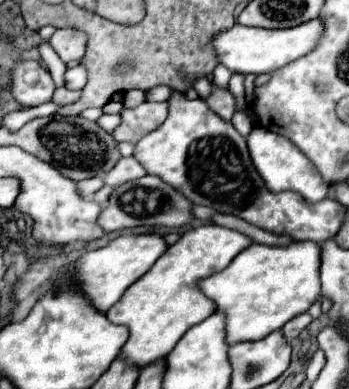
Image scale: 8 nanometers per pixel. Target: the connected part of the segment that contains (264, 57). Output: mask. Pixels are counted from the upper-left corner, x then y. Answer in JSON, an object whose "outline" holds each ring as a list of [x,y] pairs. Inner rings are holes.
{"outline":[[[320,17],[310,19],[298,27],[288,29],[256,29],[256,27],[244,27],[234,25],[232,29],[220,33],[214,37],[212,45],[218,51],[218,59],[222,65],[226,65],[234,73],[272,73],[282,69],[284,65],[308,55],[318,45],[320,37],[324,33],[324,21]]]}

